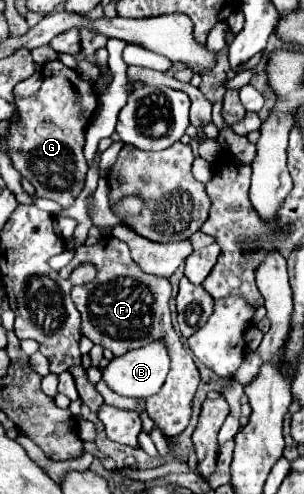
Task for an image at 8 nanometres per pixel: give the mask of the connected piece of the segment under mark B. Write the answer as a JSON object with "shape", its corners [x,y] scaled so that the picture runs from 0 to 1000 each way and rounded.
{"shape":[[[503,692],[503,696],[484,696],[457,709],[431,709],[431,713],[391,721],[391,725],[372,725],[359,733],[359,741],[345,745],[339,769],[372,794],[385,794],[398,802],[490,806],[510,794],[523,794],[523,785],[543,773],[549,753],[556,753],[556,721],[549,721],[543,696],[536,692]]]}

